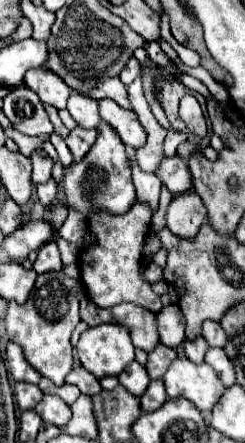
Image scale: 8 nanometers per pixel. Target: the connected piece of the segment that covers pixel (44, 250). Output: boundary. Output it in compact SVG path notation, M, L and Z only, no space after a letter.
M49 240L47 244L43 244L39 248L39 256L33 264L33 270L37 274L45 274L45 272L59 272L61 268L63 268L63 264L61 264L61 258L59 258L57 244L53 240Z

